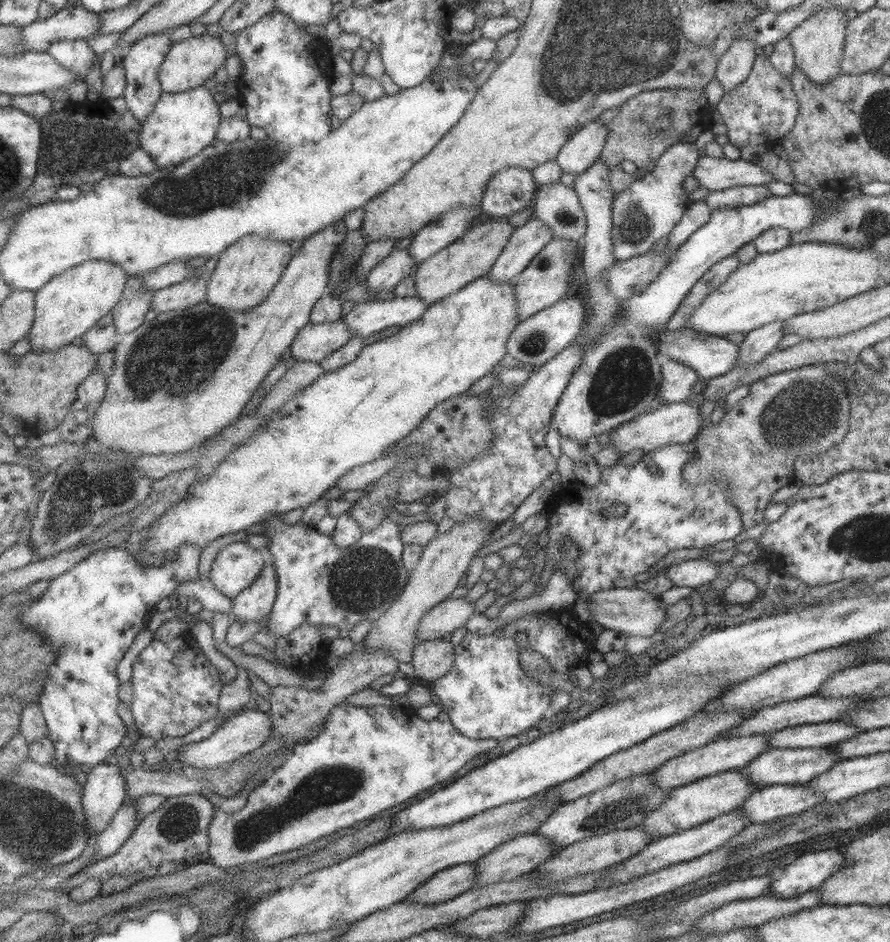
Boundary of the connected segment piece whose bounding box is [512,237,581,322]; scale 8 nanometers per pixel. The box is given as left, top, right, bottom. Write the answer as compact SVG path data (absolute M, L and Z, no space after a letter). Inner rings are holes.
M564 238L552 239L531 259L531 262L515 277L516 311L518 322L533 316L536 312L555 304L558 300L570 296L569 272L579 260L580 243Z

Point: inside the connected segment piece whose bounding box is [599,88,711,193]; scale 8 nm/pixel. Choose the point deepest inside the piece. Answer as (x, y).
(649, 122)

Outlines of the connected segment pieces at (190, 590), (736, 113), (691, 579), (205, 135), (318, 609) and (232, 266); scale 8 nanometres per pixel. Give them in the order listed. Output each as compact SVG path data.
M201 575L198 579L181 583L176 594L195 598L203 604L203 608L211 612L225 613L232 618L233 599L214 585L210 575Z
M756 55L747 78L733 90L724 93L716 111L726 126L728 142L737 148L757 144L772 148L794 127L798 102L788 80L772 67L766 56Z
M704 555L702 559L688 559L672 564L662 570L674 586L699 588L702 584L712 581L718 574L719 564L711 563Z
M203 85L185 92L164 92L162 94L161 100L158 100L155 110L150 114L150 118L142 123L142 136L140 136L142 140L141 148L149 152L159 168L175 167L198 156L205 149L211 147L211 144L214 144L224 118L221 116L221 106L215 102L213 93Z
M271 515L261 523L263 535L268 538L267 550L278 579L277 594L268 616L267 632L279 639L289 635L303 622L320 627L337 627L351 631L360 620L374 621L391 606L403 590L410 571L402 561L403 544L399 540L399 527L388 517L371 532L366 532L353 546L337 548L330 536L321 534L308 524L285 524L281 515Z
M259 235L244 236L220 254L220 261L209 283L207 301L223 308L241 309L245 312L256 307L282 278L290 258L291 248L287 241Z

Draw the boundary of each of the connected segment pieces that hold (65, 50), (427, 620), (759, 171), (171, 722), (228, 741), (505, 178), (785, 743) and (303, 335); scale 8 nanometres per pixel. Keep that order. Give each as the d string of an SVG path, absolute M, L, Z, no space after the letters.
M87 40L54 42L47 51L55 57L55 60L77 73L81 78L87 76L97 55L89 47Z
M447 597L436 604L417 625L415 631L416 644L419 641L447 639L455 629L465 627L466 620L477 614L473 601L465 600L465 597Z
M708 155L697 159L690 175L697 180L698 186L708 191L725 190L733 186L763 185L773 180L767 170L756 164Z
M188 633L169 644L153 638L133 664L132 686L131 712L135 720L134 726L139 730L141 737L155 740L161 740L167 736L173 736L173 738L187 736L191 730L195 730L203 722L214 719L217 716L224 689L219 670L211 664L209 657L195 644L195 638L191 638Z
M252 705L243 712L233 715L229 720L222 722L222 725L212 733L210 737L196 743L184 744L179 748L177 755L178 764L188 764L196 770L205 768L218 768L232 764L235 760L241 759L245 754L257 750L263 746L263 742L270 736L270 718Z
M505 167L485 185L480 209L489 217L507 217L531 206L537 186L529 170Z
M831 720L785 727L775 732L764 733L764 738L769 748L821 748L847 740L859 732L860 730L852 724Z
M340 319L333 322L307 323L295 335L294 343L290 345L293 362L321 363L343 344L347 344L352 334L346 324Z

